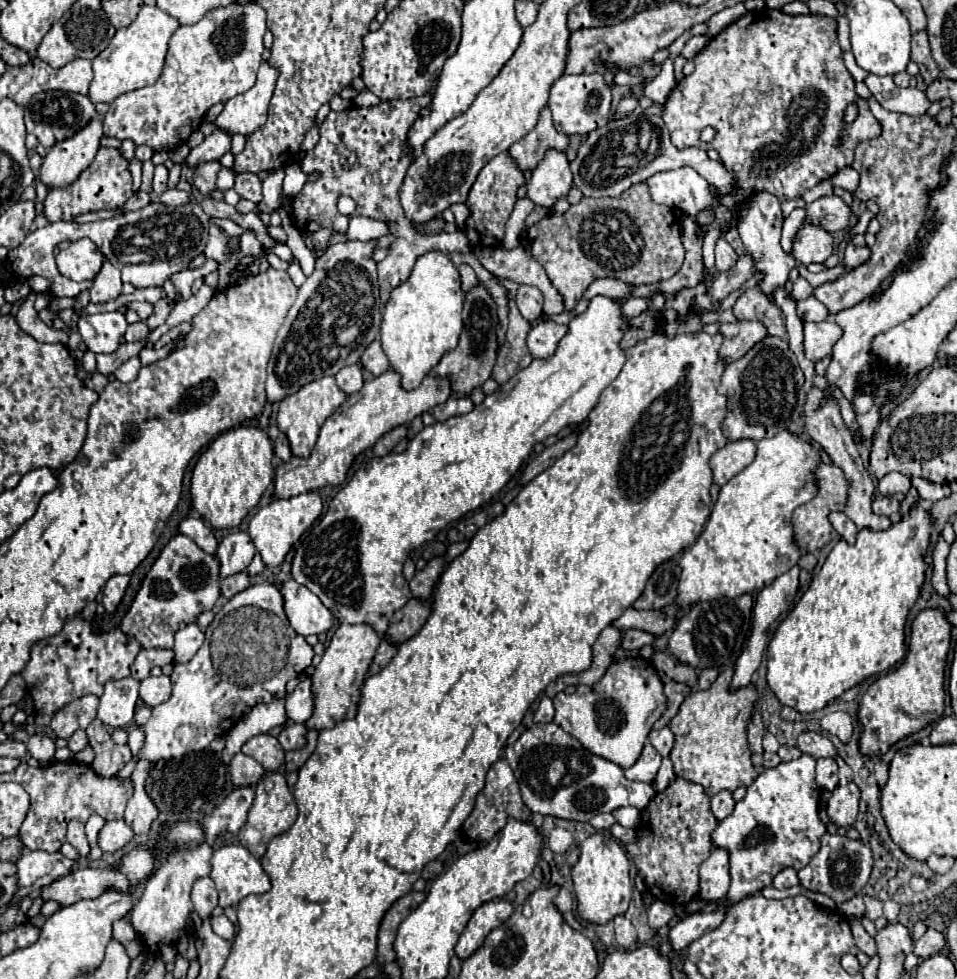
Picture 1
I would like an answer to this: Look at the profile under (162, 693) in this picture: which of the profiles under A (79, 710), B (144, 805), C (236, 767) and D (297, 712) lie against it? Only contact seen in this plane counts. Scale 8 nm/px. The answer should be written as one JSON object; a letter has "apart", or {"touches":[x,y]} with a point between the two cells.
{"A":"apart","B":"apart","C":"apart","D":"apart"}

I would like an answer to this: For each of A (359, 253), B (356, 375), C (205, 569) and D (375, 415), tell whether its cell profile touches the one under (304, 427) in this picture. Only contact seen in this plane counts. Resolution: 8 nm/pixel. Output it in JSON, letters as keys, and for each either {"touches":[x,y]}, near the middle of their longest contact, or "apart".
{"A":{"touches":[304,385]},"B":{"touches":[339,387]},"C":"apart","D":{"touches":[320,428]}}

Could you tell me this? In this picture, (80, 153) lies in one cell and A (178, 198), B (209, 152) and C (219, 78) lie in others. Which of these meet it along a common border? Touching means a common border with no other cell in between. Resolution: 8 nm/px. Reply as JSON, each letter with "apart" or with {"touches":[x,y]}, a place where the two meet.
{"A":"apart","B":"apart","C":{"touches":[102,126]}}

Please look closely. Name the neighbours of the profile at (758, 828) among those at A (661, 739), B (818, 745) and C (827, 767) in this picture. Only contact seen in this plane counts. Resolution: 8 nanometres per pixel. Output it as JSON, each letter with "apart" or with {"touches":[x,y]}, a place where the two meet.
{"A":"apart","B":{"touches":[809,755]},"C":{"touches":[815,777]}}

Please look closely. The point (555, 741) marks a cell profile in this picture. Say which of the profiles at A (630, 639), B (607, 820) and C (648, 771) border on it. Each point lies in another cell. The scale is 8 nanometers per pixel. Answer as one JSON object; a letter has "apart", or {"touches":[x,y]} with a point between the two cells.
{"A":"apart","B":{"touches":[598,813]},"C":{"touches":[634,780]}}

